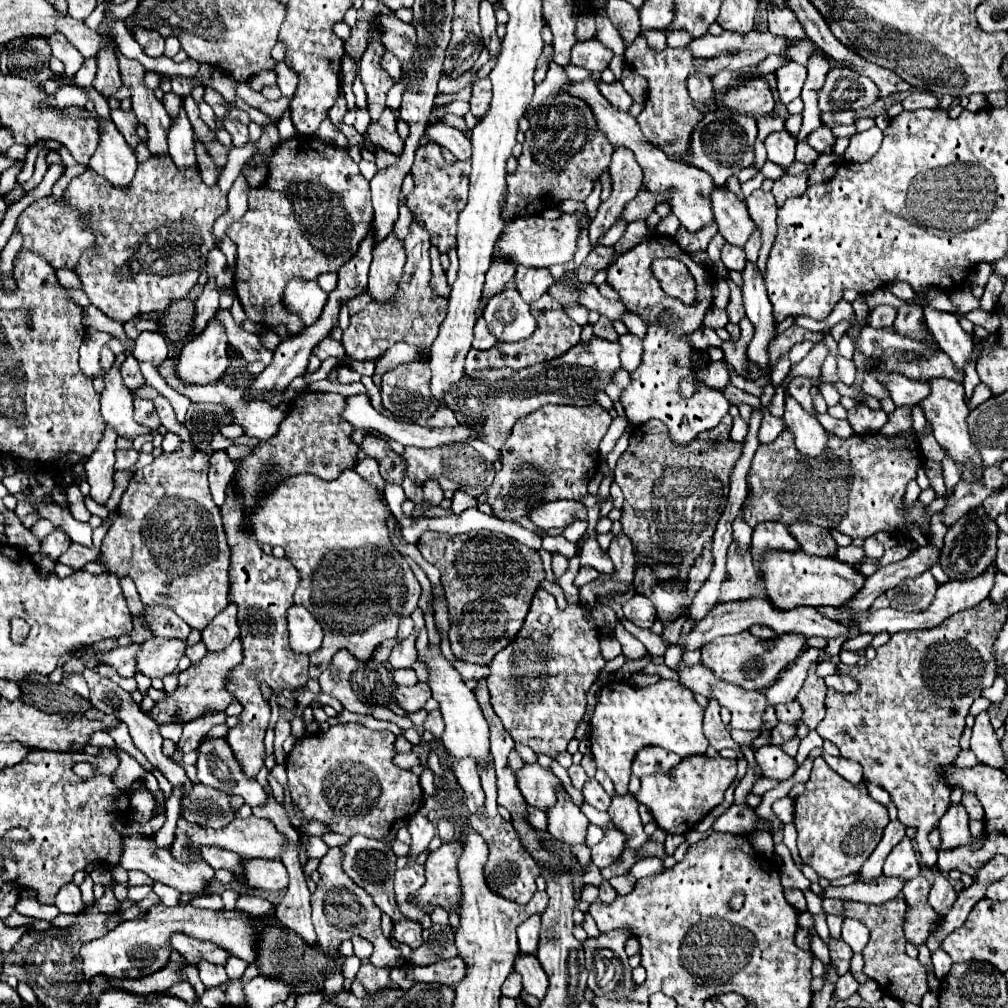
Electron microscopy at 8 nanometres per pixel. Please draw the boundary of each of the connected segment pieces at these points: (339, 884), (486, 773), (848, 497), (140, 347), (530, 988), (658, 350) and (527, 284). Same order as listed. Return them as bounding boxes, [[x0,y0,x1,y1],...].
[[310,848,406,968],[468,756,540,904],[744,430,922,538],[134,332,168,366],[514,954,548,1000],[608,236,730,446],[514,266,554,304]]

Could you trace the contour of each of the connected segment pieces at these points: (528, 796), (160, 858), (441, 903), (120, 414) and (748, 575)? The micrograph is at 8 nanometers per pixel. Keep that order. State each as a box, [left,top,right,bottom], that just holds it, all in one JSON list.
[[514,764,560,810],[120,836,214,892],[410,840,464,914],[102,366,146,438],[718,540,762,602]]

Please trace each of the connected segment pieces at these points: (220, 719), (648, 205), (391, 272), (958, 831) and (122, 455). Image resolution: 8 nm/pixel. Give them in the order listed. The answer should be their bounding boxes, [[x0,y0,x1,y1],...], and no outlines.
[[176,712,226,754],[618,188,666,224],[368,232,404,302],[940,804,983,848],[116,448,138,470]]

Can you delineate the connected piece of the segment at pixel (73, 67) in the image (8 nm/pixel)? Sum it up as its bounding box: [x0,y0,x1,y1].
[48,34,86,76]

